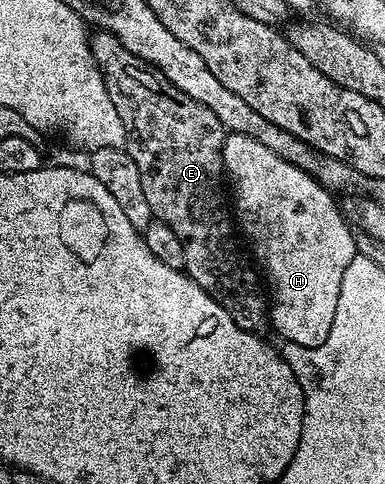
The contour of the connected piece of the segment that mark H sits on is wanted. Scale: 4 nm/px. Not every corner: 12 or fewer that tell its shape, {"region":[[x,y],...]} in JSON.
{"region":[[224,136],[234,219],[284,343],[330,337],[356,235],[333,192]]}

